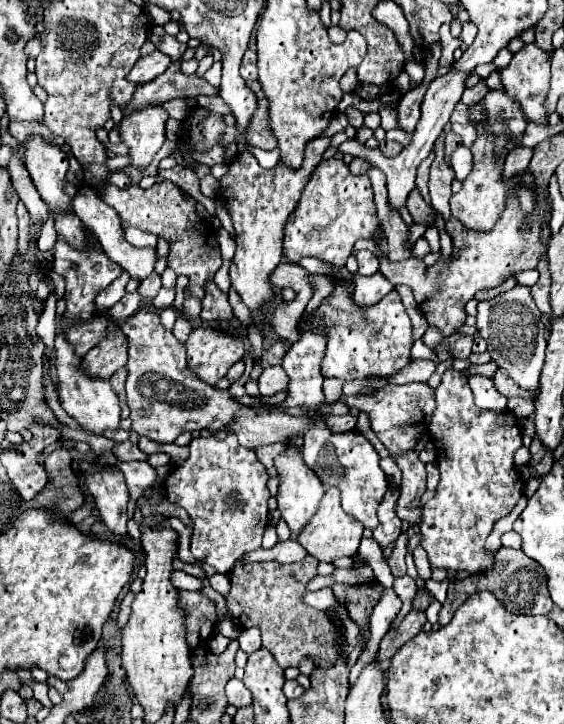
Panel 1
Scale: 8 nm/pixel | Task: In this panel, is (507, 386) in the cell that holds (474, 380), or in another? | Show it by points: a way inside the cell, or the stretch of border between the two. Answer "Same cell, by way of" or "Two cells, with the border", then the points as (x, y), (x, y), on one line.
Two cells, with the border (491, 378), (491, 381), (493, 381), (493, 383), (495, 384), (495, 389), (501, 395), (504, 395), (507, 398)

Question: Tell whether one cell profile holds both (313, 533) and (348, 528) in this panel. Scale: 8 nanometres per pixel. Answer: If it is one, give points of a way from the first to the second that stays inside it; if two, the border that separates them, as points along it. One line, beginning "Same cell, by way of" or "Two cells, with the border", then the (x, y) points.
Same cell, by way of (331, 527)

